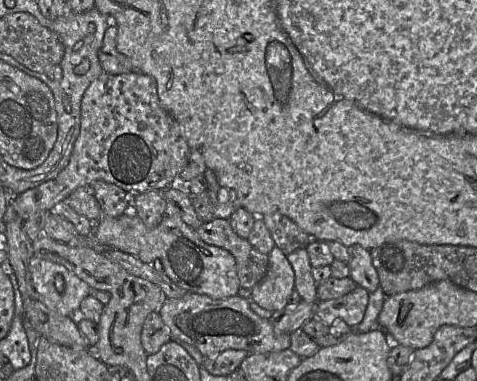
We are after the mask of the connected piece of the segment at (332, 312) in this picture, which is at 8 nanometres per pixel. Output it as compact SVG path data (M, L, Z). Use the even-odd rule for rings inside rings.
M357 285L351 292L339 298L318 300L313 318L327 326L331 326L335 320L343 320L353 328L362 321L368 301L369 291Z

